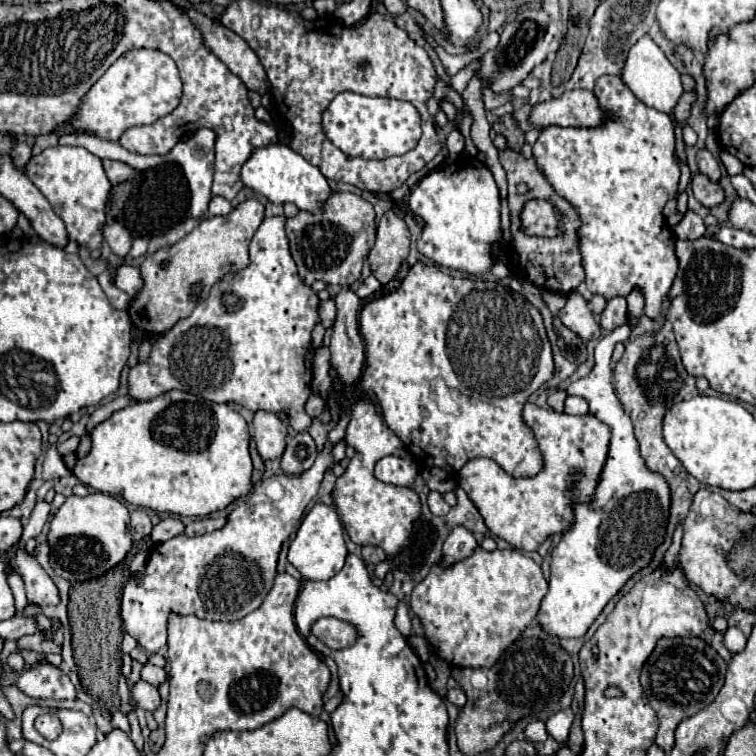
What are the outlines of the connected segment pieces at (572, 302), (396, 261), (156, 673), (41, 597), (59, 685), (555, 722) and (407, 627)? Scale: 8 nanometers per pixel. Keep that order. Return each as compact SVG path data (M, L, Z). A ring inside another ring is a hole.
M576 291L566 297L566 307L560 311L560 321L584 341L600 339L602 331L594 319L594 313L588 309L588 303Z
M392 209L386 211L378 223L378 237L368 255L372 275L382 283L394 279L400 265L408 257L410 247L410 231L402 217L398 217Z
M146 663L146 665L142 667L142 671L140 671L140 677L142 677L146 683L158 687L158 685L166 679L166 671L164 671L162 667L156 667L156 665L152 665L152 663Z
M26 551L16 553L16 557L10 561L10 567L16 567L18 573L22 575L30 603L36 603L42 607L42 605L56 605L60 601L58 589L52 583L52 579L38 565L38 561L34 561Z
M54 665L26 669L18 677L16 687L28 697L36 699L76 699L76 689L70 677Z
M560 709L558 713L550 715L546 721L546 731L552 739L556 739L560 743L560 747L564 747L568 743L568 735L570 735L570 725L574 720L572 709Z
M400 601L400 603L398 603L398 613L396 613L396 627L400 629L400 633L402 633L404 637L408 637L408 635L411 635L412 633L411 617L406 601Z

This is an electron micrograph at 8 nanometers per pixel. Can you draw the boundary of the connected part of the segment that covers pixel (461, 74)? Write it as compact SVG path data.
M474 61L474 63L470 63L468 67L464 67L462 71L458 71L454 75L454 89L458 91L458 95L462 95L462 91L466 89L466 85L472 79L472 73L478 69L478 65L480 65L480 61Z

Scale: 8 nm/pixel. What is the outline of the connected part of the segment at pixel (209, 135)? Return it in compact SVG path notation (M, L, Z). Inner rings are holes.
M200 129L188 141L178 143L166 157L182 165L182 171L190 187L190 217L202 219L208 201L212 199L212 175L214 175L214 131Z

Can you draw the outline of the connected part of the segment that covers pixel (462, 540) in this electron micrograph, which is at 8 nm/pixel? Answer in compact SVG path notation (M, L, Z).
M456 527L444 541L440 565L448 567L448 565L454 565L456 561L464 561L464 557L470 557L476 551L476 547L478 547L478 543L476 543L474 535L470 531L466 531L464 527Z

